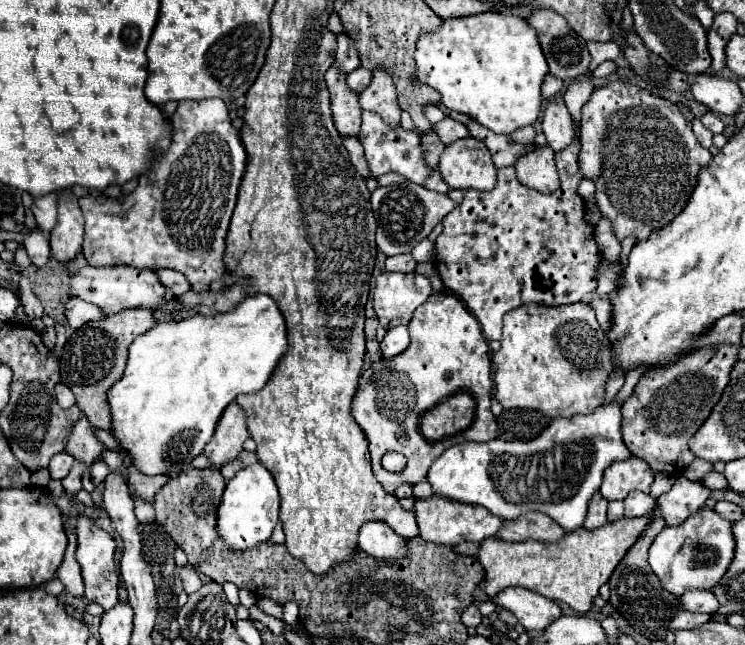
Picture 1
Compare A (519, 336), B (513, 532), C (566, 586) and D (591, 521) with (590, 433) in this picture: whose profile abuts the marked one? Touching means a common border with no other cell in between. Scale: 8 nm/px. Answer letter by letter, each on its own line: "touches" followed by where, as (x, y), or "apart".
A: touches (577, 414)
B: touches (541, 513)
C: touches (574, 529)
D: touches (588, 507)

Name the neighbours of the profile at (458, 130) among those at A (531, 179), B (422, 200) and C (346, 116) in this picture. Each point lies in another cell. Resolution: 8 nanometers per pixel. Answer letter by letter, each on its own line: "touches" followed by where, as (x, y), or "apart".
A: apart
B: apart
C: apart

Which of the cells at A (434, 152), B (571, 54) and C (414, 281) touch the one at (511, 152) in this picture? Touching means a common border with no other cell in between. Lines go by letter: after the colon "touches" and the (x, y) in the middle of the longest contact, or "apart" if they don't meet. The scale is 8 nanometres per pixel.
A: apart
B: apart
C: apart

